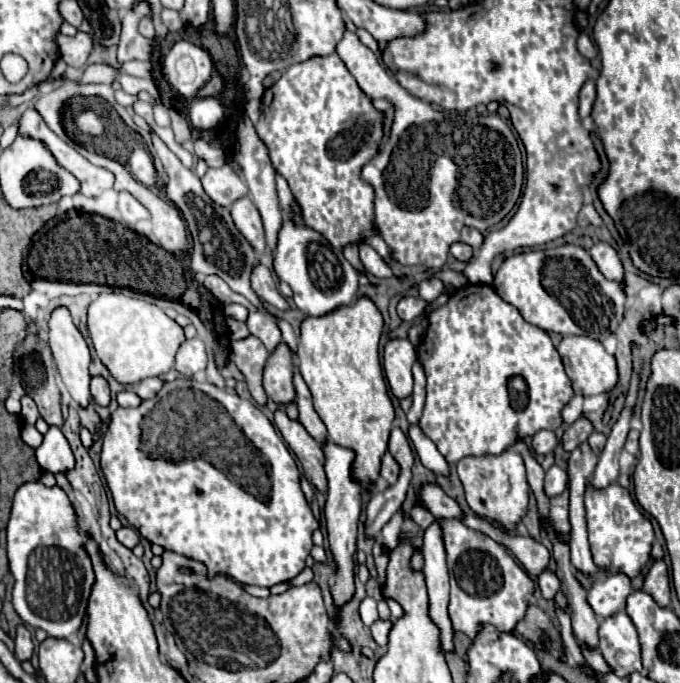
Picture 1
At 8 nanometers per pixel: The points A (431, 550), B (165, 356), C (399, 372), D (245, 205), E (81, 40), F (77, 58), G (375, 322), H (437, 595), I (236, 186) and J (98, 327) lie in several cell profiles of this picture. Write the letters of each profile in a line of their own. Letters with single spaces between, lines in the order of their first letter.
A H
B J
C
D
E F
G
I

